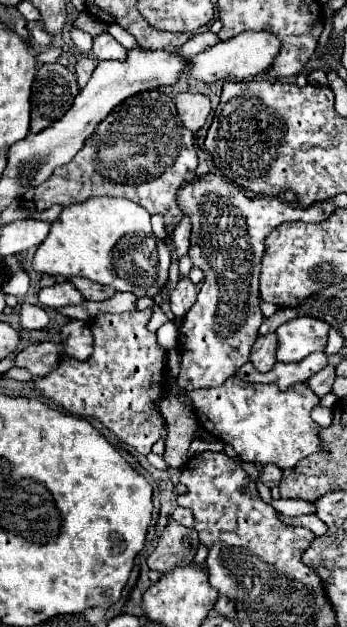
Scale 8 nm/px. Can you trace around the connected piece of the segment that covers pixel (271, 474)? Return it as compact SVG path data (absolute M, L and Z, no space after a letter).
M263 465L259 479L261 479L261 483L267 485L267 487L277 487L279 481L283 479L283 471L277 469L275 465Z

